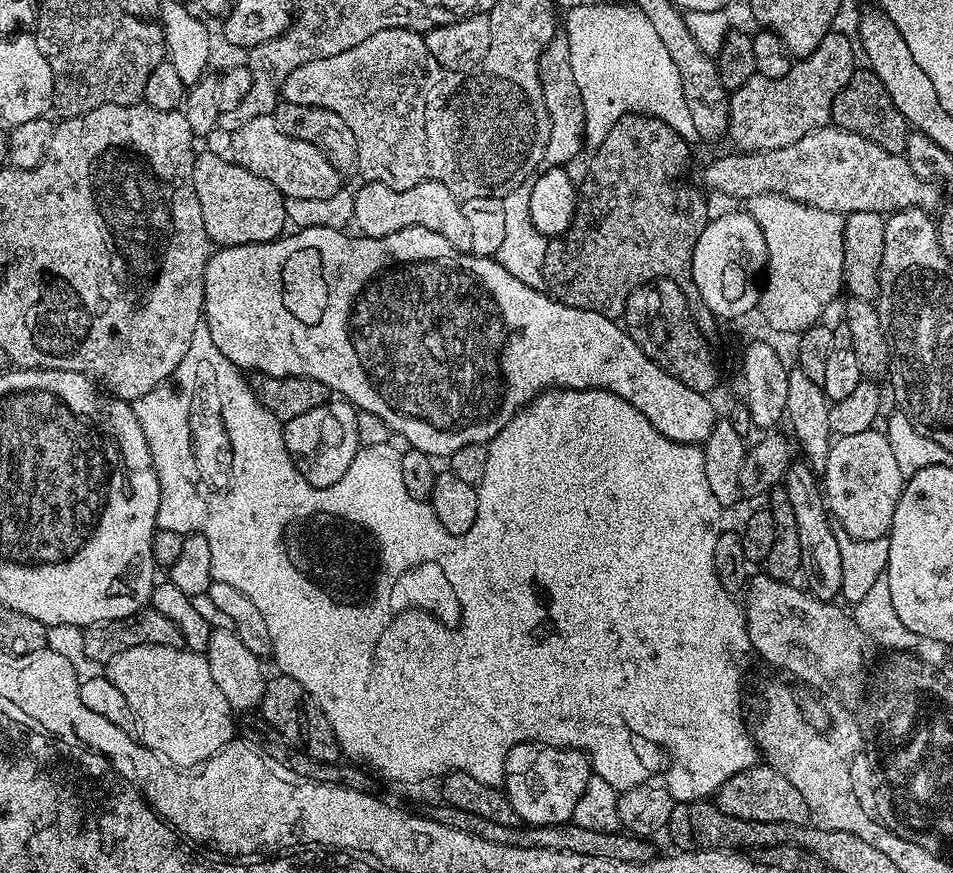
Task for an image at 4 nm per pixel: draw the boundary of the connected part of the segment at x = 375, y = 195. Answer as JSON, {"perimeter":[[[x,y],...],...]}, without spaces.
{"perimeter":[[[424,180],[418,186],[409,188],[388,188],[385,184],[375,182],[361,183],[360,189],[355,189],[354,214],[355,227],[363,235],[382,238],[391,232],[403,228],[425,228],[434,230],[450,242],[459,252],[471,252],[470,226],[466,223],[464,205],[456,199],[455,194],[448,189],[447,183],[438,180]]]}

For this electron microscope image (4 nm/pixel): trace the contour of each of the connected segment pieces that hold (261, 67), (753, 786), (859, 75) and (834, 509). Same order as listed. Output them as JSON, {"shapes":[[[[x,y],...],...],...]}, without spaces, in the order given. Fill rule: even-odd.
{"shapes":[[[[304,16],[304,24],[300,23],[300,32],[292,32],[288,26],[278,38],[259,43],[258,46],[247,51],[248,60],[245,60],[244,64],[250,70],[253,78],[251,88],[234,110],[221,113],[218,122],[220,128],[233,132],[250,118],[273,115],[280,103],[281,88],[286,78],[290,76],[290,71],[296,70],[298,66],[304,66],[308,62],[334,57],[334,52],[316,52],[316,48],[324,48],[324,44],[328,44],[328,40],[324,40],[324,36],[328,36],[328,32],[316,32],[316,28],[320,28],[320,16]]],[[[764,762],[734,774],[734,778],[727,780],[716,791],[714,803],[720,807],[722,814],[730,814],[730,818],[742,818],[746,822],[786,822],[787,824],[807,825],[810,820],[806,798],[802,798],[801,792],[790,782],[790,778],[778,774],[778,770],[769,768]]],[[[867,66],[857,67],[850,82],[846,82],[846,86],[842,86],[838,98],[834,98],[831,123],[842,130],[850,130],[850,134],[858,134],[862,138],[866,138],[866,142],[874,142],[874,146],[882,146],[882,150],[886,150],[890,154],[902,156],[906,150],[910,125],[906,122],[906,118],[902,118],[902,114],[898,114],[898,106],[894,106],[894,102],[890,102],[890,94],[886,94],[886,86],[882,86],[878,74],[874,74]]],[[[869,430],[862,434],[839,437],[829,447],[826,466],[822,469],[822,491],[826,497],[828,511],[834,517],[835,523],[844,527],[846,534],[850,534],[856,540],[882,538],[892,531],[894,510],[906,483],[902,470],[898,470],[898,461],[890,451],[887,435],[883,431],[876,431]]]]}

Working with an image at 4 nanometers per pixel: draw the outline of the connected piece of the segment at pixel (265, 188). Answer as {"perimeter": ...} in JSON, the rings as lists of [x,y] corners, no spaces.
{"perimeter":[[[204,150],[194,162],[194,194],[198,194],[198,206],[202,206],[202,222],[206,222],[206,234],[213,245],[220,248],[269,244],[280,239],[289,223],[284,205],[285,197],[266,178],[250,174],[235,160],[218,158]]]}

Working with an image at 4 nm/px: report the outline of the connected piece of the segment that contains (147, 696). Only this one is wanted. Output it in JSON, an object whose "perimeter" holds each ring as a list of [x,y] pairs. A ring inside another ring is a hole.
{"perimeter":[[[134,646],[134,650],[122,650],[106,665],[106,675],[134,710],[139,743],[177,769],[203,765],[237,735],[234,710],[218,690],[208,661],[199,652],[170,646]]]}

